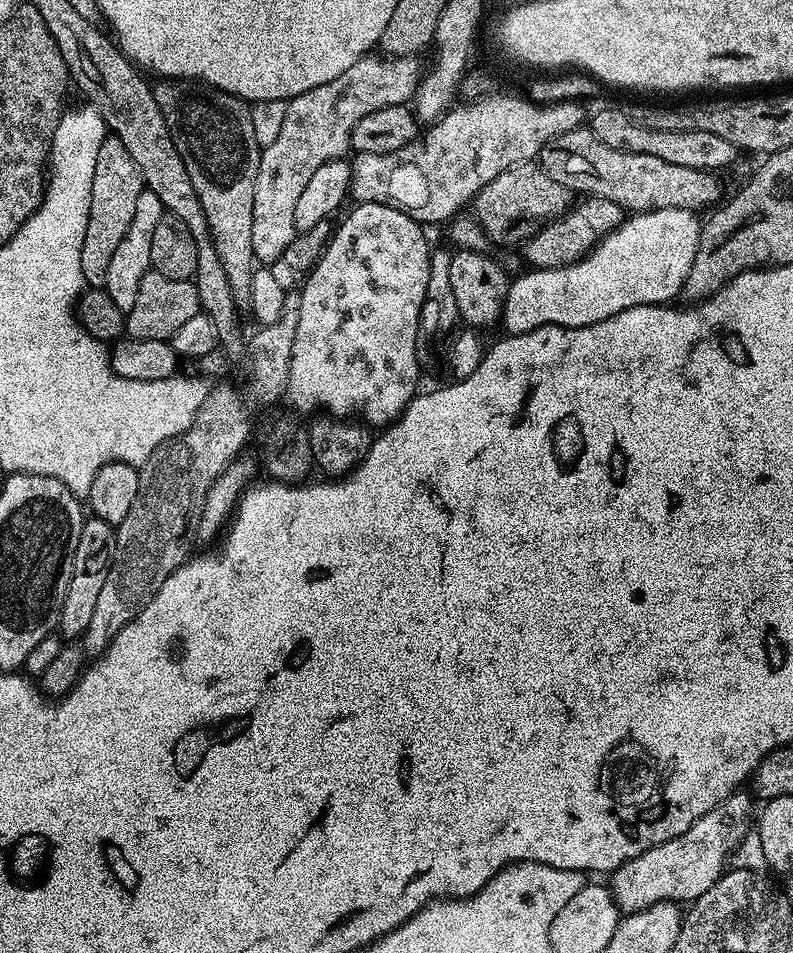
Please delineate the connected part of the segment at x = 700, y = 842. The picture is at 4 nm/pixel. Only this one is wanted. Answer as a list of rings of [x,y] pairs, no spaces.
[[[733,792],[721,804],[714,806],[714,810],[702,814],[702,818],[698,818],[690,830],[678,834],[678,838],[670,838],[658,846],[647,848],[638,854],[638,858],[630,858],[630,862],[620,867],[618,903],[621,913],[641,912],[663,900],[691,902],[706,894],[706,890],[710,890],[710,886],[714,886],[714,882],[718,882],[724,875],[732,851],[743,842],[748,832],[748,823],[751,820],[753,823],[754,800],[745,792]]]

